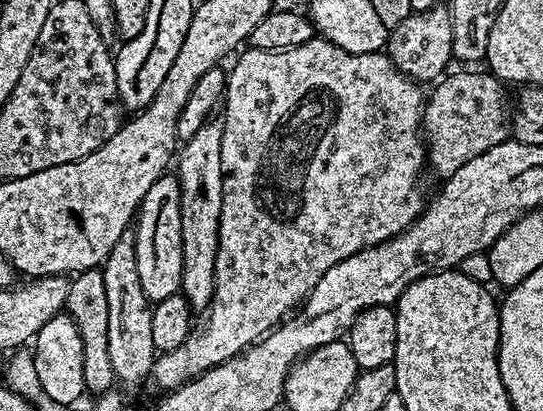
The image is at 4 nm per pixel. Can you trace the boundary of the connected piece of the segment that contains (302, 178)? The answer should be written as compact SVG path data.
M316 37L305 45L297 45L284 51L266 51L251 47L232 67L229 67L225 106L222 108L224 111L221 111L223 192L213 297L205 315L207 320L204 321L203 328L200 331L198 328L177 349L160 354L156 358L150 378L155 379L157 386L163 387L164 392L174 391L181 384L196 379L198 375L204 375L209 368L221 365L226 359L232 359L240 351L246 351L252 343L259 342L268 331L278 327L284 316L294 312L310 295L317 281L321 281L323 274L333 269L333 265L345 261L345 257L353 257L353 253L363 251L366 247L376 247L378 243L392 239L394 235L400 235L422 213L425 198L423 199L422 189L415 184L423 167L425 171L425 139L421 134L425 91L422 89L424 88L414 79L403 75L383 51L358 55L346 52L345 49L331 43L330 39L322 37Z

